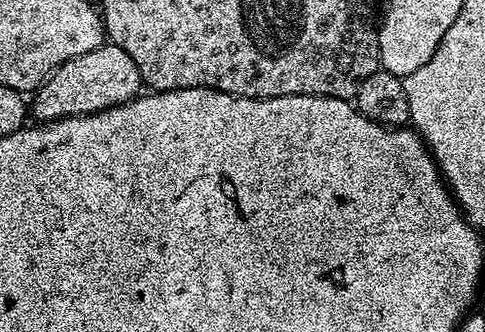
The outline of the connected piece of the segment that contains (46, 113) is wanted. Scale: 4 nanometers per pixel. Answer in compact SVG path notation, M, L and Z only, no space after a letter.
M105 43L57 67L31 98L30 113L40 123L57 121L60 117L90 115L131 101L141 89L140 72L134 59L130 59L122 47Z

